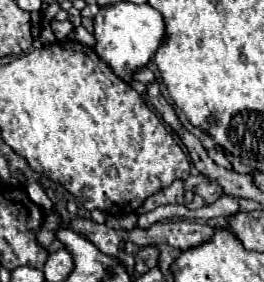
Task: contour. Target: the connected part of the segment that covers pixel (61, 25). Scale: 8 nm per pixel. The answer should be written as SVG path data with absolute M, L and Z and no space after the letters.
M65 20L65 22L51 22L51 28L53 28L53 32L55 32L55 36L57 36L57 40L59 42L63 42L63 40L67 40L67 36L73 32L73 24L69 22L69 20Z

